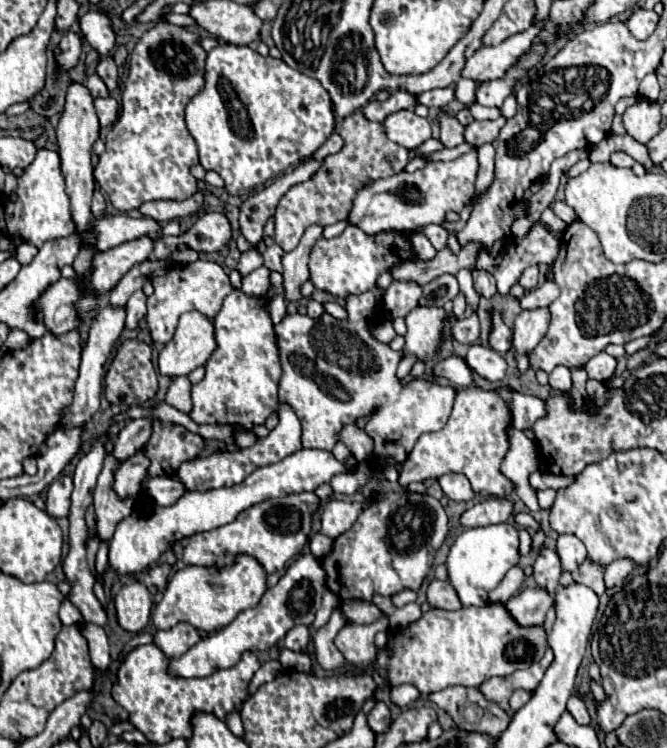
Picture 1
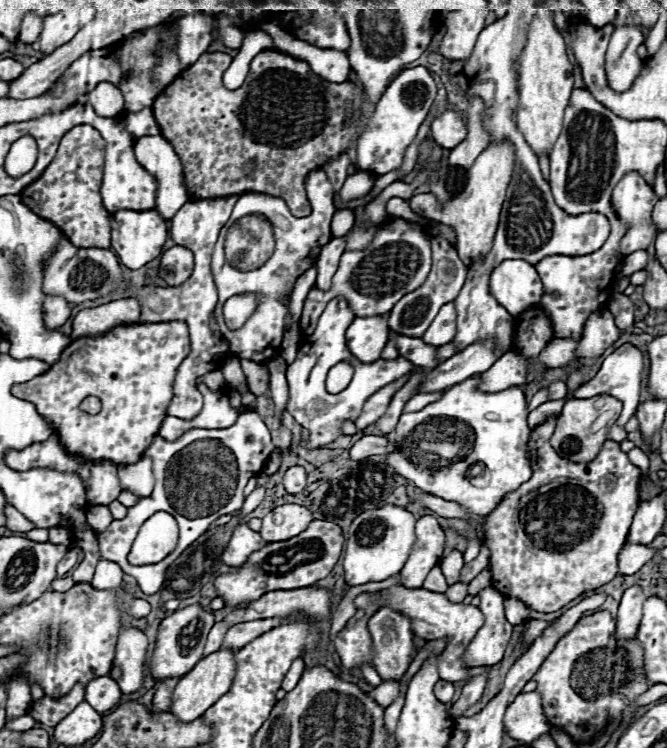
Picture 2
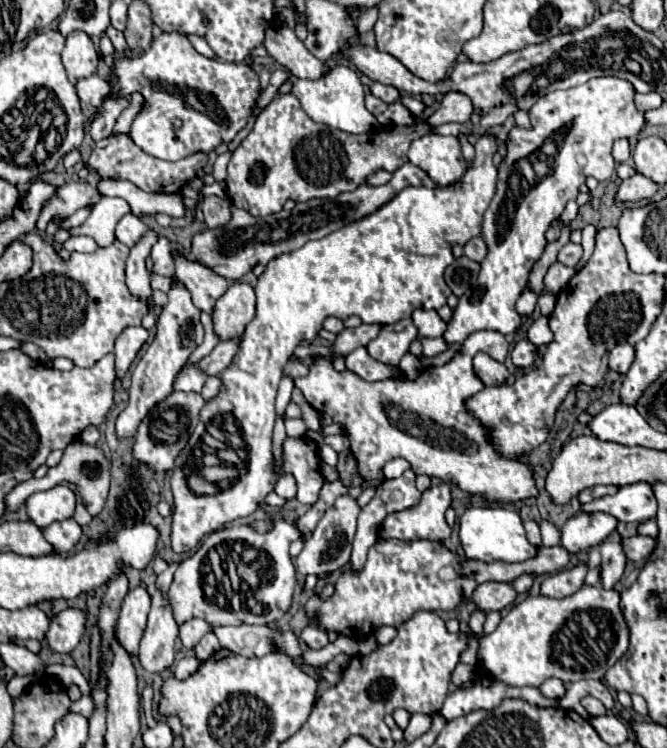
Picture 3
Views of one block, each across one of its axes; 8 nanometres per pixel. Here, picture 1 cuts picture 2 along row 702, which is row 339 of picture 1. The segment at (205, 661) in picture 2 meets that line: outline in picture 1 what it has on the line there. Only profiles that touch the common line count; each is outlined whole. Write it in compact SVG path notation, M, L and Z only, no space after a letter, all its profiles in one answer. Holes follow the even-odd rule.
M188 312L188 314L184 314L180 318L180 324L176 328L174 338L160 352L158 370L160 370L160 374L170 376L170 378L188 376L194 368L206 364L206 360L210 358L214 348L216 348L216 340L214 340L214 324L212 324L212 320L208 320L200 312Z

